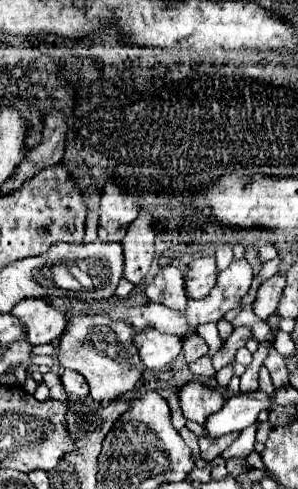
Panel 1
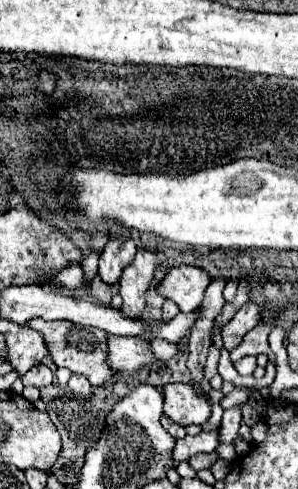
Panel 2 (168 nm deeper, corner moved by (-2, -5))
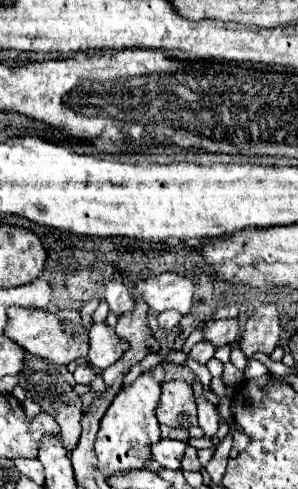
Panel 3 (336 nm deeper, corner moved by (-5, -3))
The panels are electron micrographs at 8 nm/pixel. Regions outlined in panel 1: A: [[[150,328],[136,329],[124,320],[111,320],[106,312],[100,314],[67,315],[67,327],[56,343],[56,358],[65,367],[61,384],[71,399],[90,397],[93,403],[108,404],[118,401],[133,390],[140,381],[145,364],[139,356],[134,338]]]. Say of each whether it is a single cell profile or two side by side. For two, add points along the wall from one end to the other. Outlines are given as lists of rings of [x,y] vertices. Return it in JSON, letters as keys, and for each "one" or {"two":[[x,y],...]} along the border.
{"A":{"two":[[66,368],[75,370],[86,381],[89,396]]}}

